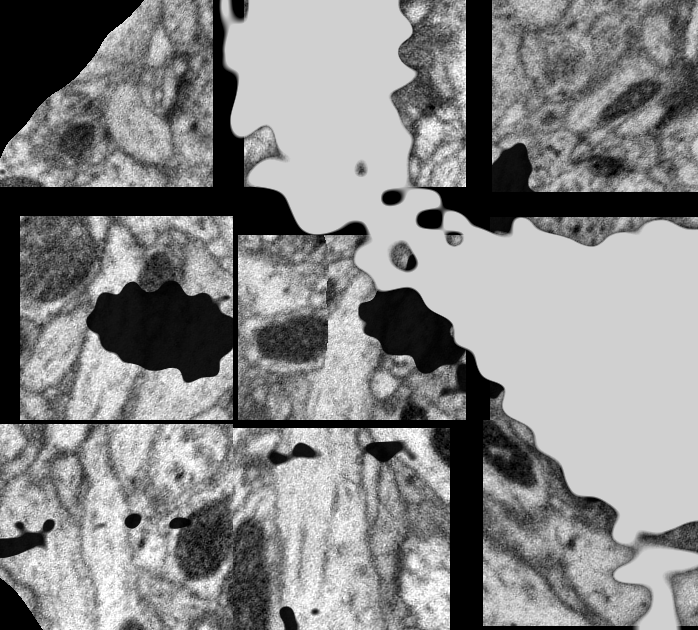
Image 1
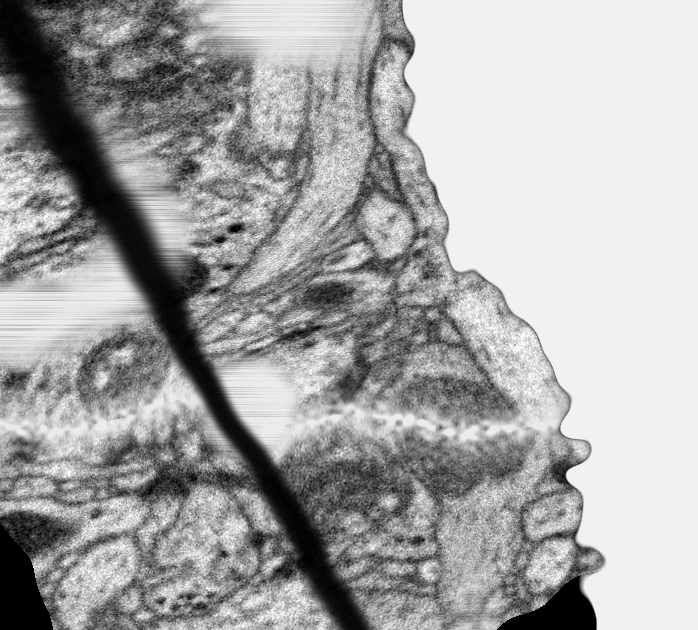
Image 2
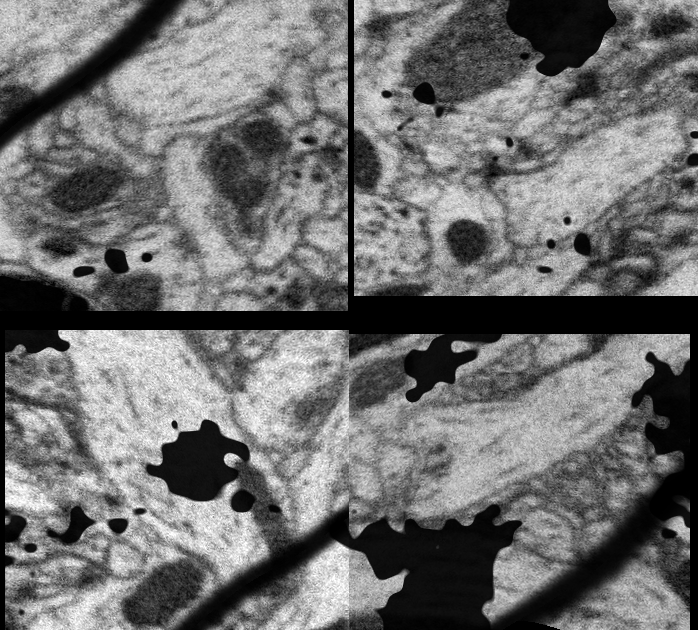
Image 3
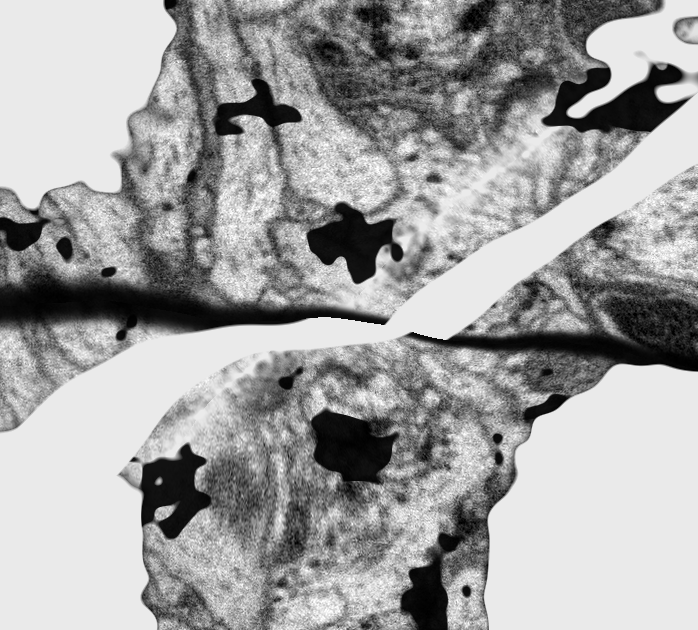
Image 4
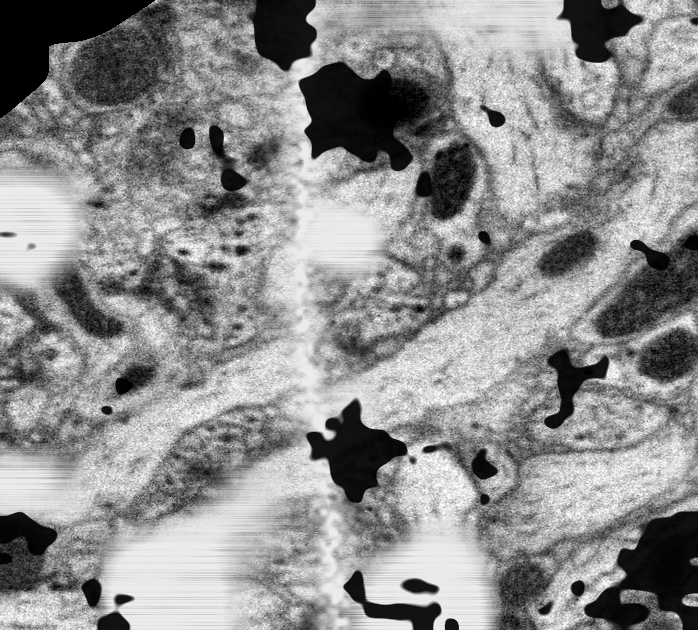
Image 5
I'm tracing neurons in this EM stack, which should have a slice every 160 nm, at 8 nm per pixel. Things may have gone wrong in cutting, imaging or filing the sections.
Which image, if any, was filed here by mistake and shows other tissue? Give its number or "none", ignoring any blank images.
none

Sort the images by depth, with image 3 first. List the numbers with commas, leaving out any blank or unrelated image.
3, 5, 1, 4, 2

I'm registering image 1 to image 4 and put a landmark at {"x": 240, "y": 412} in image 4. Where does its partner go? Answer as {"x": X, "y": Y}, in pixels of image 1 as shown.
{"x": 259, "y": 334}

